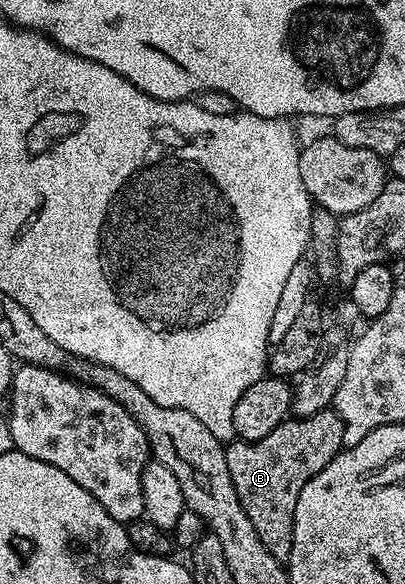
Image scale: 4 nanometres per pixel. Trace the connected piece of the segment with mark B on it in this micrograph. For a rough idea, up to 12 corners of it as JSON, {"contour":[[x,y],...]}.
{"contour":[[332,407],[225,449],[255,534],[288,561],[299,490],[345,448]]}

